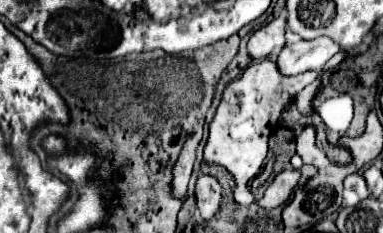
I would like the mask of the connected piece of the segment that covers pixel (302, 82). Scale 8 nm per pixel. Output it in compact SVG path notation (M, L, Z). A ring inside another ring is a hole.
M271 59L253 61L233 83L223 91L217 113L209 125L209 139L205 145L205 161L225 167L235 179L235 201L251 205L253 195L249 191L251 179L261 171L267 157L267 139L275 131L281 111L295 99L295 95L313 83L318 73L309 71L295 77L285 77L277 63Z

